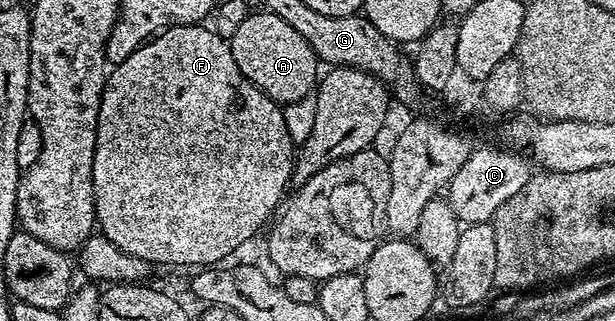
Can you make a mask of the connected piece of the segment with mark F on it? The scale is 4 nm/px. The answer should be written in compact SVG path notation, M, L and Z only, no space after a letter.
M207 25L170 27L161 30L155 38L139 46L130 56L126 56L122 64L111 67L104 91L100 93L92 183L96 201L96 226L99 233L114 243L123 254L129 254L131 258L141 263L157 262L160 266L215 267L223 263L220 262L223 258L230 257L243 242L250 241L260 229L263 231L269 225L270 219L285 201L284 189L287 188L288 182L290 186L293 178L294 145L290 133L286 130L283 109L240 71L232 55L229 39L218 36L216 31Z

